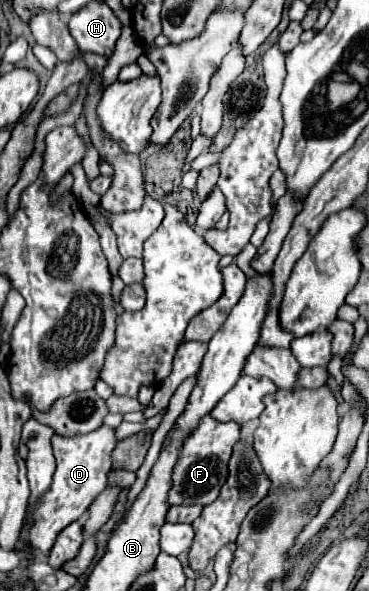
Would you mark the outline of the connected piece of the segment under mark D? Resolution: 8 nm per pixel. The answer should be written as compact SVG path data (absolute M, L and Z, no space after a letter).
M102 426L92 434L84 434L80 438L60 438L52 436L52 448L56 458L56 470L50 490L40 498L32 514L30 530L22 530L22 538L42 554L48 554L56 536L72 522L80 520L90 502L100 494L108 482L108 472L112 470L112 450L116 446L116 430L110 426Z

